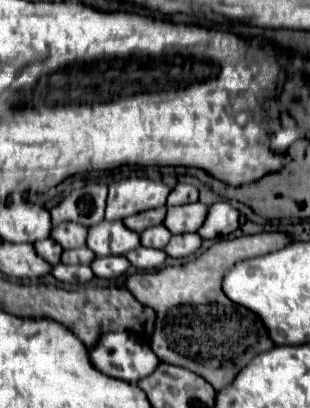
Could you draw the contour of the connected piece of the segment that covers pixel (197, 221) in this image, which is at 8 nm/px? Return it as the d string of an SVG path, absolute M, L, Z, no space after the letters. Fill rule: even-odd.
M202 203L192 205L180 205L180 207L168 207L168 215L164 219L164 225L174 233L192 233L198 231L204 223L204 217L208 215L208 207Z

